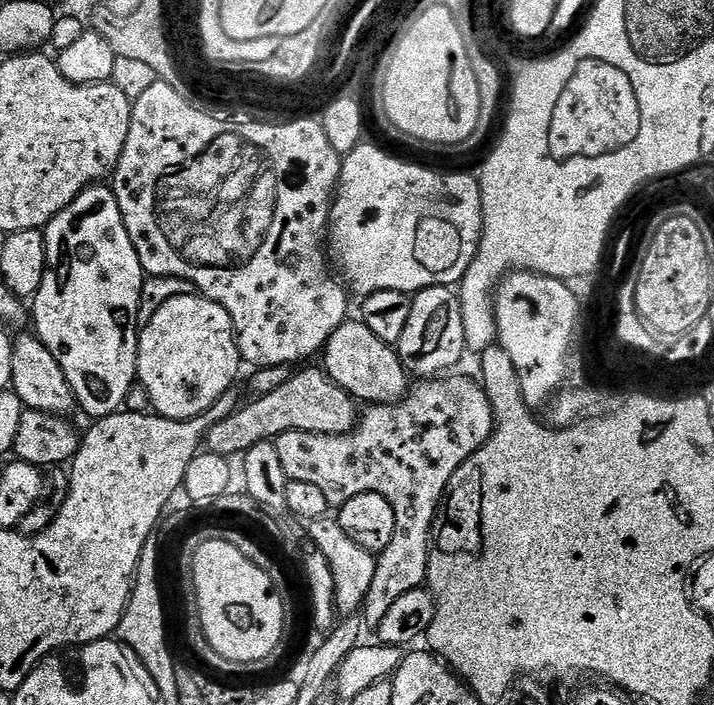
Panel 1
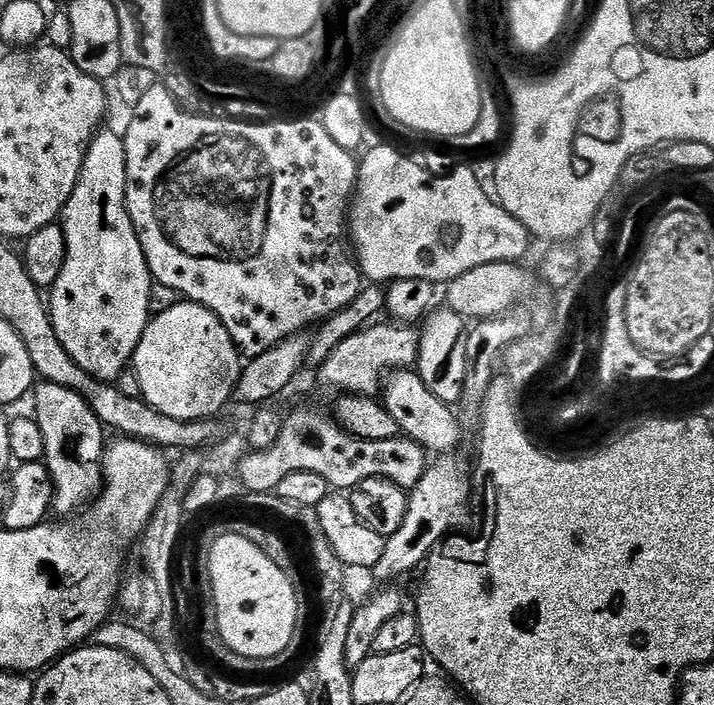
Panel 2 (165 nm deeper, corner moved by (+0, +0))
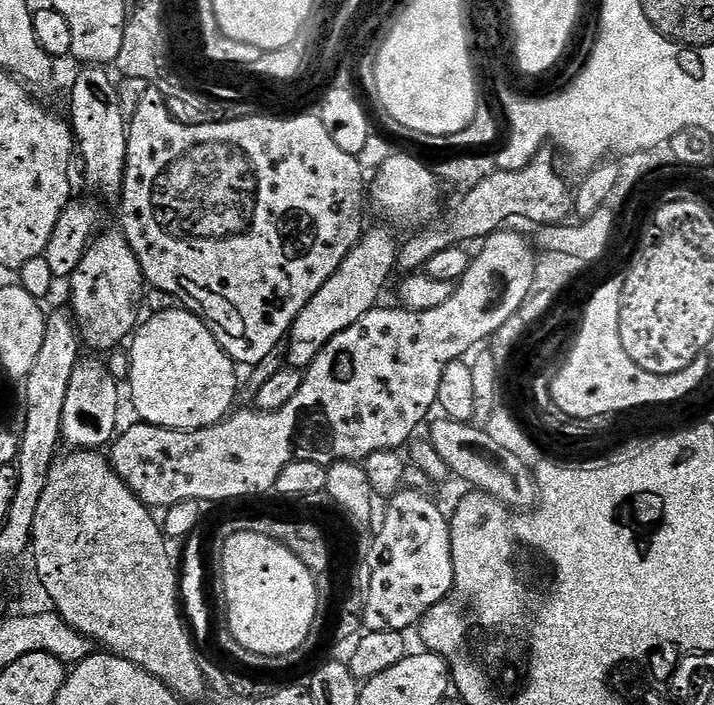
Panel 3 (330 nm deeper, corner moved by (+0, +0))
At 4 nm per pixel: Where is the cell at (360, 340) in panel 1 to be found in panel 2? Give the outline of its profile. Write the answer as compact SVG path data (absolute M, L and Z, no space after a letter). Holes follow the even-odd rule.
M396 370L392 377L382 384L382 403L394 422L398 422L401 433L416 444L421 444L429 454L456 452L460 444L460 424L456 421L453 409L442 398L434 398L430 390L426 390L426 382L422 382L419 372L415 370Z

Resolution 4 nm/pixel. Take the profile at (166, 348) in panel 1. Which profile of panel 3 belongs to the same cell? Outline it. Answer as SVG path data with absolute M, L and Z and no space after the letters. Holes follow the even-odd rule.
M177 306L166 310L165 312L154 312L146 323L141 323L137 327L134 335L131 337L130 355L132 365L129 368L129 376L126 381L127 387L132 387L132 404L136 407L136 412L141 421L145 424L153 424L159 428L169 428L175 432L193 432L199 428L209 428L215 424L220 423L221 420L225 419L233 411L236 403L236 387L238 383L238 365L236 361L230 359L227 354L222 350L222 346L214 338L214 334L204 325L203 320L199 316L188 311L183 306Z

